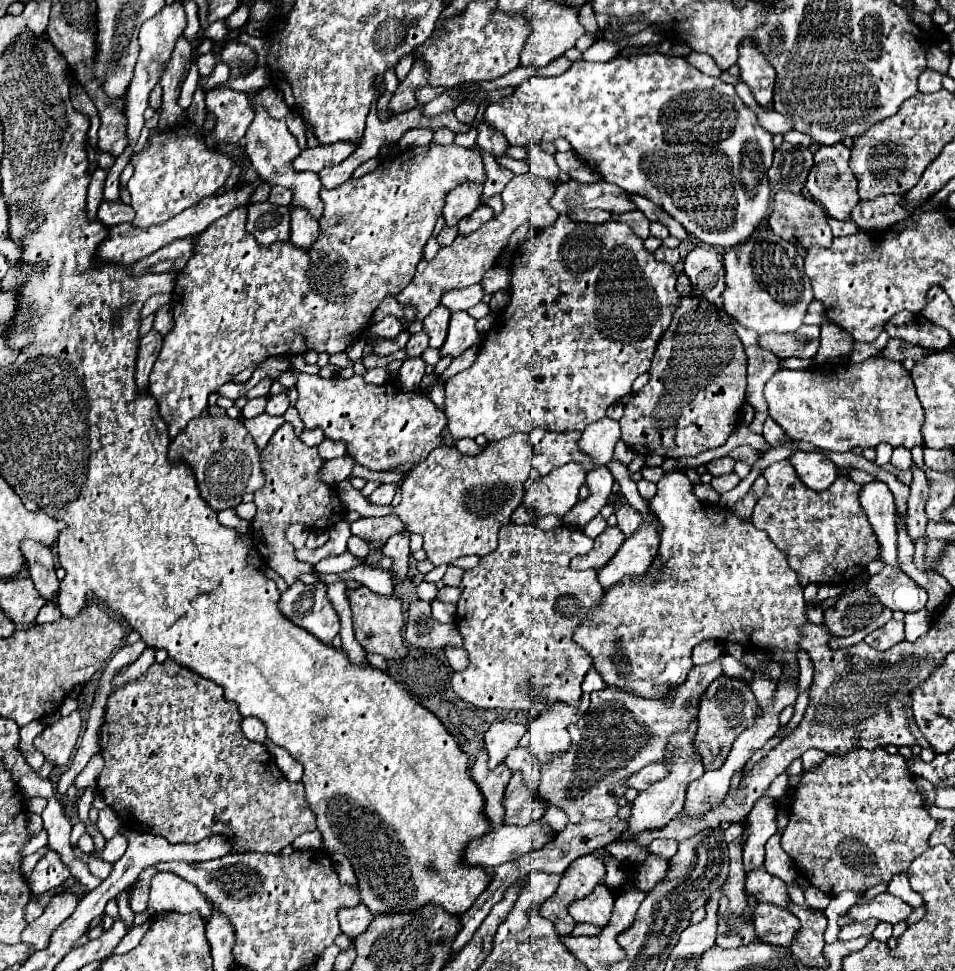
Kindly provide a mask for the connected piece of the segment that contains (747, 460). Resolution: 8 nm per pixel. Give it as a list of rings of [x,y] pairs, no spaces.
[[[738,446],[736,450],[730,450],[728,452],[734,460],[740,460],[740,462],[744,462],[744,464],[748,464],[750,468],[760,460],[760,454],[758,454],[758,450],[754,450],[752,446]]]

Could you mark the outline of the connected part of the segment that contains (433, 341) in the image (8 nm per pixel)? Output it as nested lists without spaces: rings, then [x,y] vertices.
[[[444,306],[434,308],[426,318],[424,318],[424,332],[430,336],[430,348],[440,348],[446,340],[446,330],[448,330],[448,320],[450,320],[450,310]]]

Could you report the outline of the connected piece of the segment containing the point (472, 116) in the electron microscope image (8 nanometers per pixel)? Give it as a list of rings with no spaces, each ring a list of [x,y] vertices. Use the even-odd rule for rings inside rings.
[[[460,104],[456,110],[456,118],[464,124],[472,124],[476,120],[476,112],[478,112],[478,106],[476,104]]]

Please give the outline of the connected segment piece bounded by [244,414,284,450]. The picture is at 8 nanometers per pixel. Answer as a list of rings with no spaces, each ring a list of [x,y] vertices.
[[[260,414],[260,416],[254,416],[254,418],[244,418],[244,426],[254,436],[254,442],[256,442],[258,450],[262,450],[268,444],[268,440],[276,432],[276,428],[280,428],[282,424],[284,424],[282,416],[278,418],[278,416]]]

